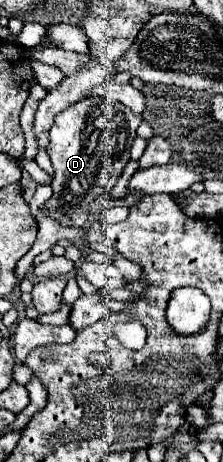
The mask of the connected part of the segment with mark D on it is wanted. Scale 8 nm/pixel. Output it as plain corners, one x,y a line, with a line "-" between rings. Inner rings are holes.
101,96
83,98
77,104
71,104
65,112
57,114
47,146
47,154
51,156
55,170
53,196
41,210
47,208
47,216
57,218
61,224
81,228
89,218
91,202
115,186
117,178
109,172
109,168
115,164
115,160
129,158
135,130
141,120
141,116
129,112
129,108
125,108
121,102
105,100

